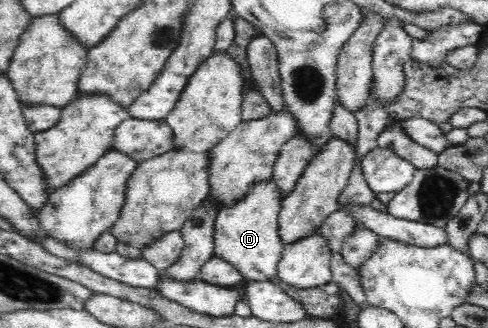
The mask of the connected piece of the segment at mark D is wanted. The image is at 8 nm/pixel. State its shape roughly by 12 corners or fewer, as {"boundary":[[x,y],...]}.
{"boundary":[[271,178],[223,206],[214,254],[270,280],[284,247]]}

